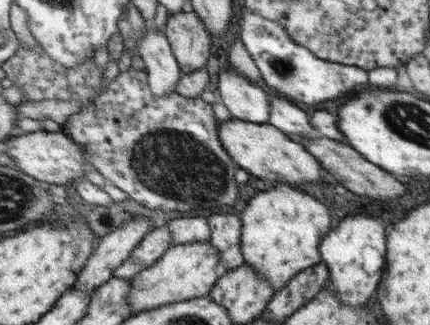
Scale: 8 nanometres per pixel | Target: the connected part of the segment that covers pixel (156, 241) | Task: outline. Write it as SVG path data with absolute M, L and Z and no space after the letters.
M169 224L154 229L144 239L144 243L136 249L133 257L116 271L116 276L133 281L141 272L161 260L174 245L174 235Z

